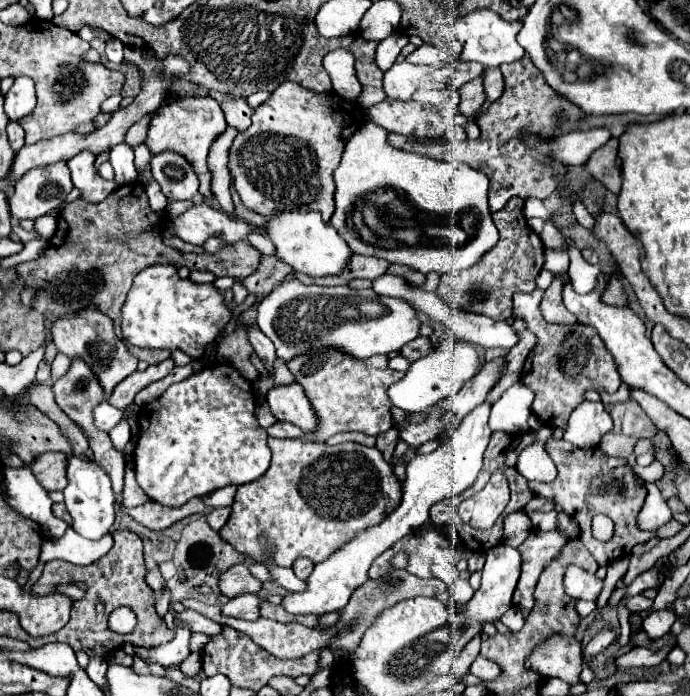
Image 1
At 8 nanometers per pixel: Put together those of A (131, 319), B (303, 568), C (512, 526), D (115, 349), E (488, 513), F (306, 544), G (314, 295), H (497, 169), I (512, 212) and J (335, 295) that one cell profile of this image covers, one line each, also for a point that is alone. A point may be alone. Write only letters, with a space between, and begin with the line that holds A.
A
B
C
D
E
F
G J
H
I

